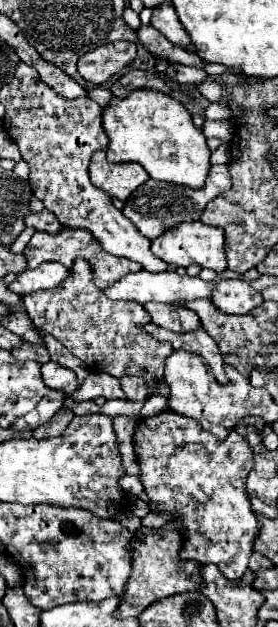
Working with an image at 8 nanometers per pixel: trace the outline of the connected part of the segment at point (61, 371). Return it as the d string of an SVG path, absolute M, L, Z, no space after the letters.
M46 362L42 364L42 380L48 388L60 390L64 394L72 394L78 388L76 382L76 374L64 366L60 366L58 362Z

